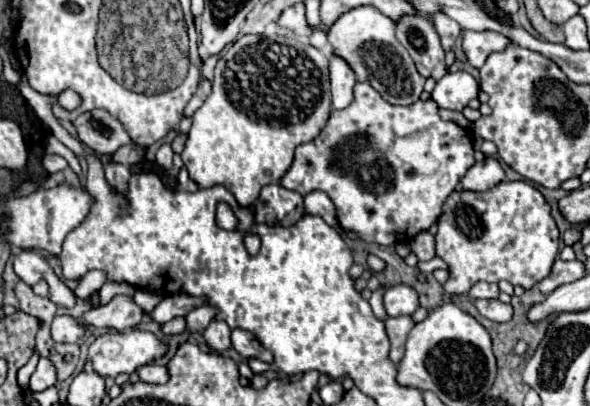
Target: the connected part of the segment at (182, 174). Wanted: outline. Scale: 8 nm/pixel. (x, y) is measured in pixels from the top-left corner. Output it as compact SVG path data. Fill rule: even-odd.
M182 166L180 172L178 172L178 184L180 184L180 188L186 190L186 192L196 192L196 190L198 190L198 184L188 176L188 172L186 172L184 166Z

